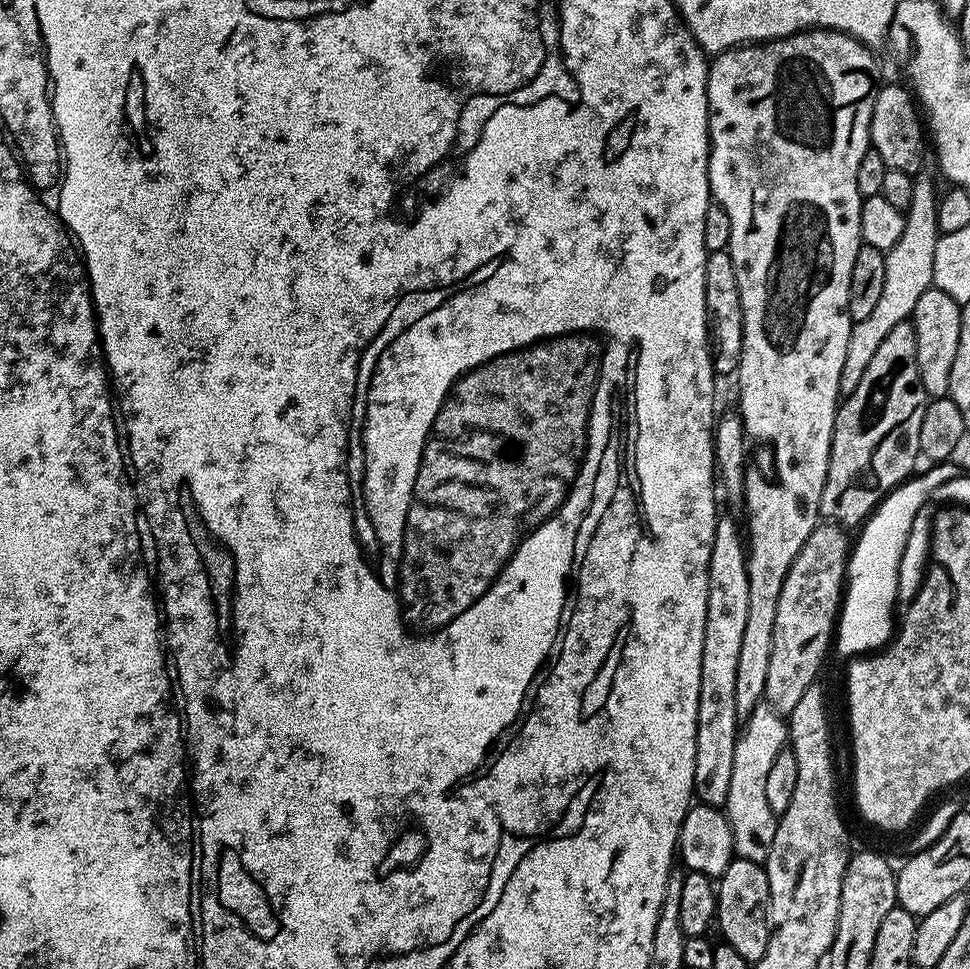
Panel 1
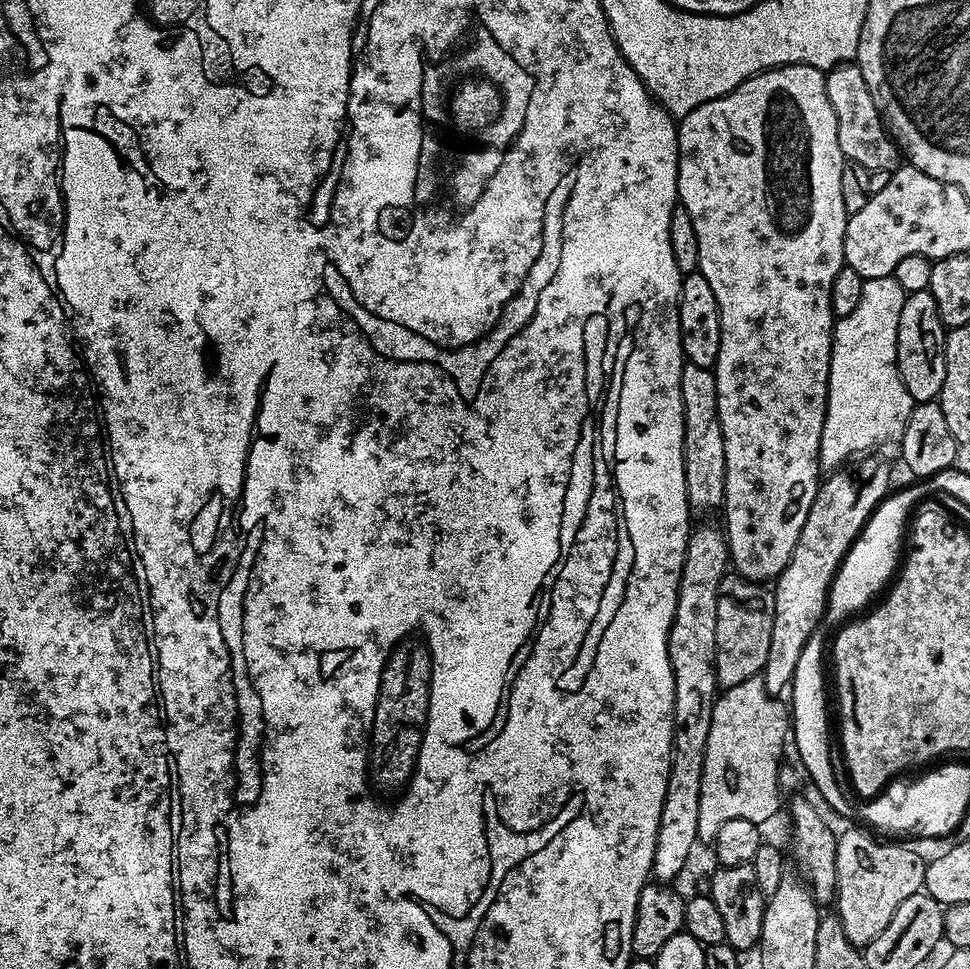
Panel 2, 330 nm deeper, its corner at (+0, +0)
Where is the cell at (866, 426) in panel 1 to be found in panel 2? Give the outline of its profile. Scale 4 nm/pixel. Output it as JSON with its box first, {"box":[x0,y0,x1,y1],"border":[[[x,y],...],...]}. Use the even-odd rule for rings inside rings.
{"box":[762,454,892,698],"border":[[[880,454],[865,455],[851,466],[841,466],[827,473],[826,479],[816,489],[810,514],[806,514],[802,534],[798,534],[794,554],[774,581],[774,634],[770,637],[770,654],[762,673],[771,696],[780,698],[789,691],[798,658],[802,658],[808,639],[817,635],[816,627],[821,627],[832,580],[844,556],[863,530],[868,517],[889,495],[888,479],[892,476],[892,468],[876,455]]]}

